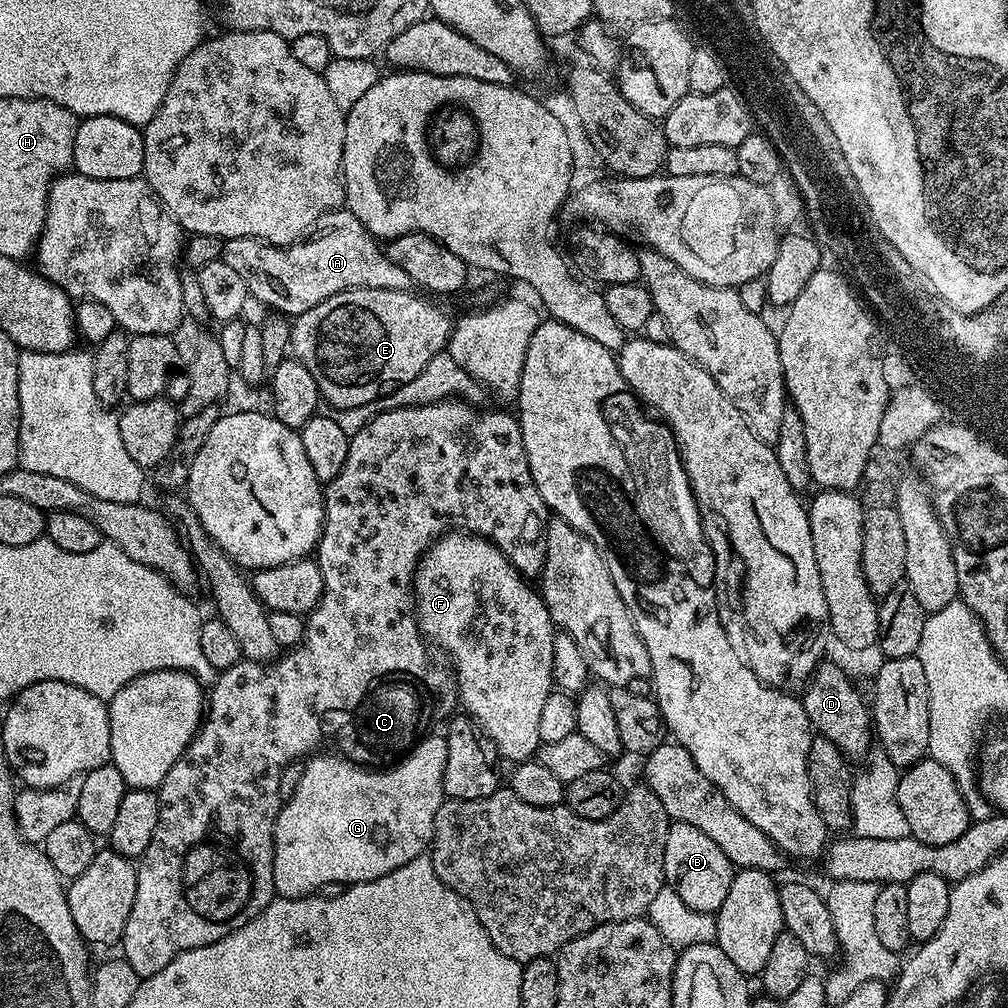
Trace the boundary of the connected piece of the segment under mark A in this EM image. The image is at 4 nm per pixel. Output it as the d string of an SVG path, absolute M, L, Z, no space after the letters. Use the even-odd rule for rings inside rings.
M347 210L327 212L322 218L318 218L316 227L309 235L287 246L265 244L263 240L251 240L250 238L226 240L220 259L240 275L242 282L246 282L249 297L253 301L261 300L268 310L289 318L301 316L306 310L318 306L318 302L326 302L326 298L346 290L369 288L370 290L406 292L413 287L410 274L406 274L402 266L394 266L394 262L390 262L387 251L381 247L376 237L368 233L366 226L362 226L358 217Z

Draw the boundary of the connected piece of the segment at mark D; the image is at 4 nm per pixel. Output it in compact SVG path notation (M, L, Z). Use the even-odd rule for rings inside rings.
M822 662L812 672L808 683L802 689L802 703L806 710L806 718L819 735L830 738L830 742L834 742L834 746L838 746L838 750L844 753L845 757L864 758L873 747L874 729L865 697L864 700L860 697L860 692L855 686L857 685L854 680L838 666Z

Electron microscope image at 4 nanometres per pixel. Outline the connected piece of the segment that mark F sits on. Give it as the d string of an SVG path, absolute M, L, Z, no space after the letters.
M453 530L435 540L427 548L420 561L416 563L416 571L412 574L412 591L414 593L414 607L416 609L416 624L420 628L420 635L424 637L429 645L441 648L448 655L447 663L454 673L454 691L459 703L464 703L463 711L478 725L481 732L492 741L497 753L511 762L523 762L531 760L539 753L540 735L538 734L538 722L542 719L542 706L546 698L554 690L552 679L552 654L554 638L557 627L552 623L550 614L544 605L544 597L540 595L535 587L532 588L529 581L518 571L515 566L504 557L504 552L498 550L493 544L485 540L483 536L474 536L467 532Z

